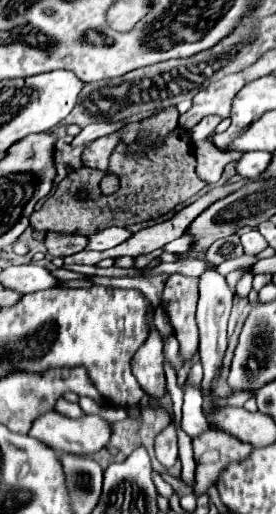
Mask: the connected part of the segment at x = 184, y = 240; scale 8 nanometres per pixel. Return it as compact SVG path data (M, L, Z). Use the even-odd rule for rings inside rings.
M186 232L186 234L182 234L180 238L176 238L174 242L166 244L164 250L166 250L166 252L176 252L176 254L190 254L190 250L192 250L192 242L194 242L194 238Z

